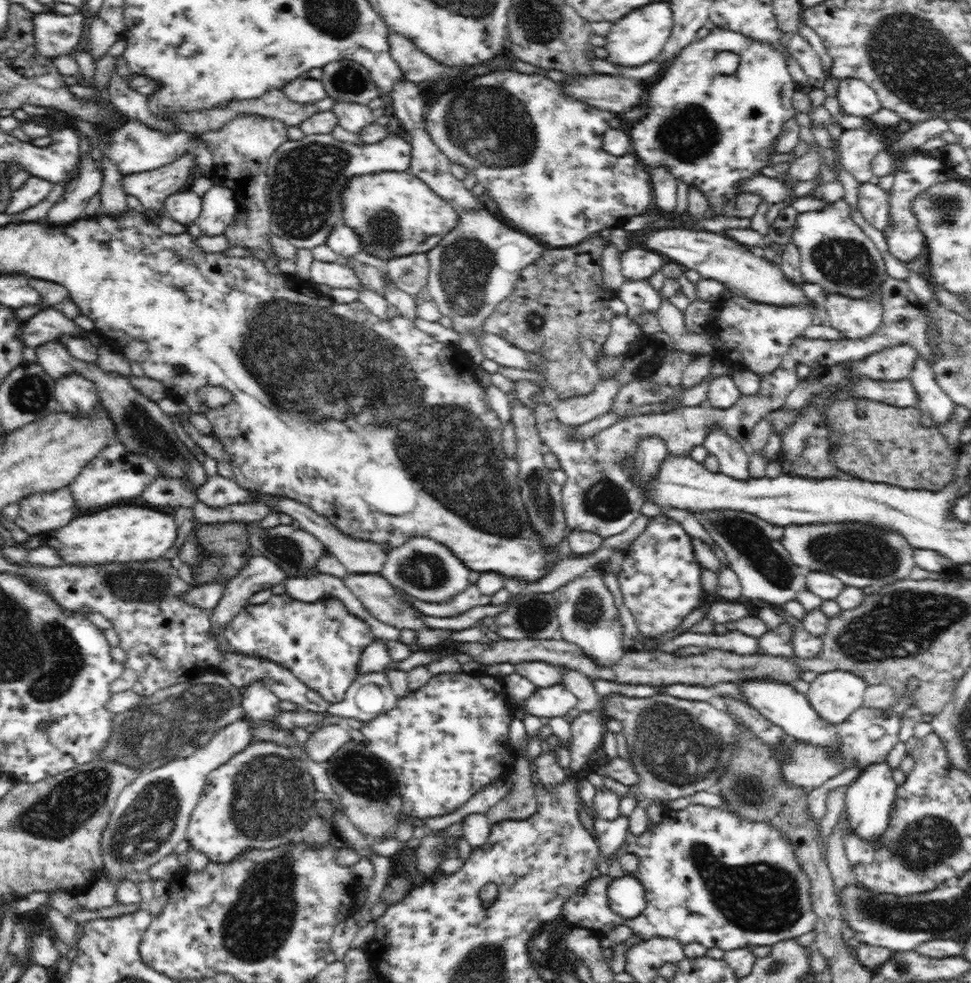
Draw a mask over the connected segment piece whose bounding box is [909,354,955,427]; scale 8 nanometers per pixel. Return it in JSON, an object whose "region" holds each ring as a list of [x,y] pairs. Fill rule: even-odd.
{"region":[[[918,354],[910,374],[912,386],[916,389],[917,408],[934,420],[933,426],[940,426],[954,414],[953,400],[940,388],[930,361]]]}

